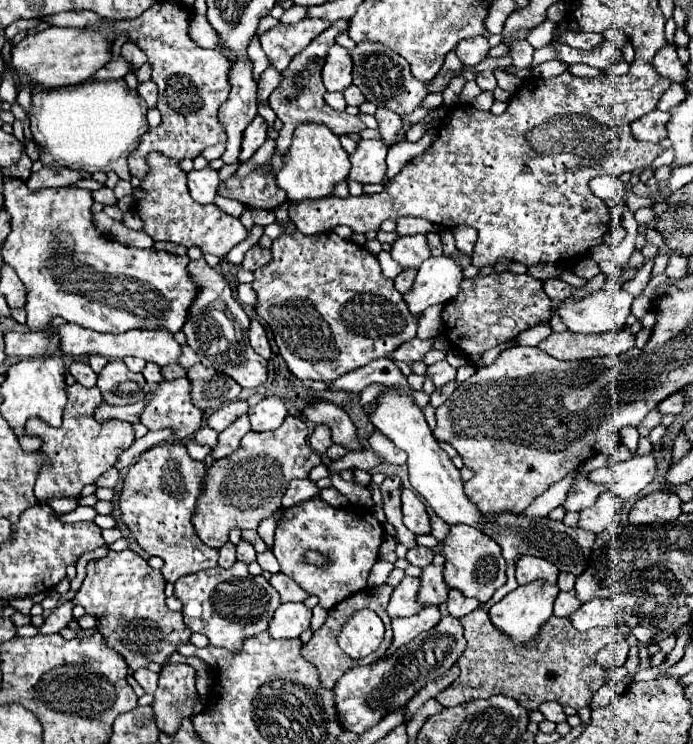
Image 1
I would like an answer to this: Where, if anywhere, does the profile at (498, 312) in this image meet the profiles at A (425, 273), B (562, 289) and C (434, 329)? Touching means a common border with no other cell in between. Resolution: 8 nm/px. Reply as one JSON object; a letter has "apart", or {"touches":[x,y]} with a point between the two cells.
{"A":{"touches":[456,294]},"B":{"touches":[546,292]},"C":{"touches":[443,320]}}

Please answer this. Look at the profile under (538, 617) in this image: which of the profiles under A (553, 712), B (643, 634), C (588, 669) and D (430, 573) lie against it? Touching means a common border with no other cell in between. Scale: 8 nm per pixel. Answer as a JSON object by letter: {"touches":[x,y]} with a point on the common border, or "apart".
{"A":"apart","B":"apart","C":{"touches":[512,640]},"D":"apart"}

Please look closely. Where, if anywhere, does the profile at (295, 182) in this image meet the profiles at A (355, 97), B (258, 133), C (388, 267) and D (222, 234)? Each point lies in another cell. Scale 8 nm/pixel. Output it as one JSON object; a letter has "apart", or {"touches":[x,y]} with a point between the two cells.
{"A":"apart","B":"apart","C":"apart","D":"apart"}

